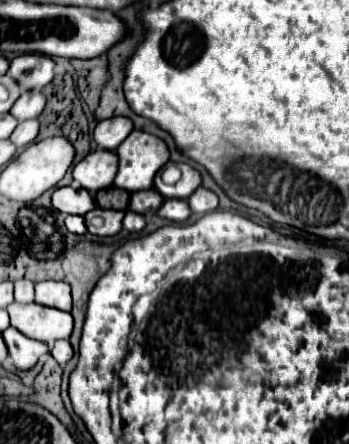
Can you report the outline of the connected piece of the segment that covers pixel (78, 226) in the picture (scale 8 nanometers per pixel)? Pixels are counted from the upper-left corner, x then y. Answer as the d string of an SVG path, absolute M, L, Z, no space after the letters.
M68 215L66 217L66 227L68 227L70 233L76 233L76 235L84 235L86 233L84 217L80 217L80 215Z

